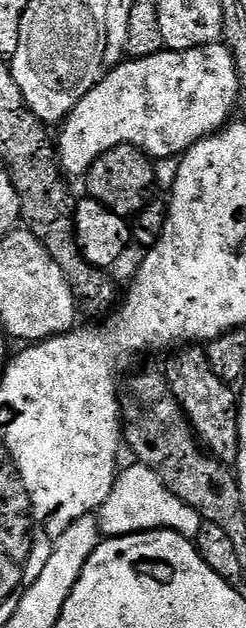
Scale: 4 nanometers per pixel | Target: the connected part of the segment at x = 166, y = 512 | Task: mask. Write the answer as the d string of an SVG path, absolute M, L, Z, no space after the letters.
M141 464L133 465L128 467L127 470L125 467L114 479L114 487L108 496L108 500L104 500L102 509L97 511L99 531L106 538L119 538L125 534L141 534L143 530L175 530L180 536L191 540L197 539L203 524L201 516L188 504L184 504L184 500L180 500L176 496L172 496L172 492L168 492L168 488L164 488L164 484L156 471L149 470L148 467Z

